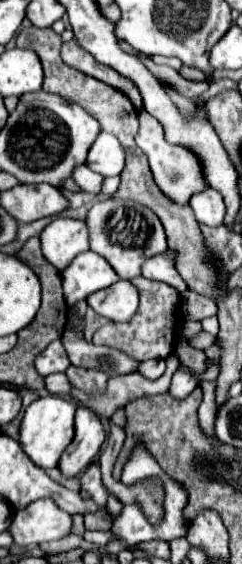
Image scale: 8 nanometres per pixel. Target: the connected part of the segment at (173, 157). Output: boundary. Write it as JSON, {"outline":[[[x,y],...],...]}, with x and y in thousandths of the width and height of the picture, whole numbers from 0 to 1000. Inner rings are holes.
{"outline":[[[579,197],[579,232],[562,239],[562,257],[603,271],[612,285],[620,285],[620,300],[628,300],[628,310],[636,310],[636,321],[645,328],[661,332],[661,339],[711,356],[711,360],[736,360],[736,363],[777,363],[785,360],[785,349],[860,335],[868,328],[851,324],[843,317],[843,303],[835,303],[835,285],[818,282],[818,275],[752,257],[711,257],[686,250],[678,243],[678,225],[669,218],[628,207],[612,197]]]}

